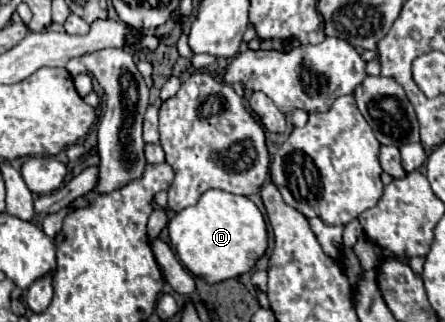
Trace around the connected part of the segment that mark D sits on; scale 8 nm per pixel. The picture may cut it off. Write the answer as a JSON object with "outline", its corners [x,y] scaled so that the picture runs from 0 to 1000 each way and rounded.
{"outline":[[[490,587],[463,593],[440,637],[396,661],[378,693],[378,717],[382,761],[391,767],[404,817],[436,860],[449,860],[463,879],[490,879],[557,848],[575,804],[593,792],[602,761],[598,693],[584,649],[557,612]]]}

